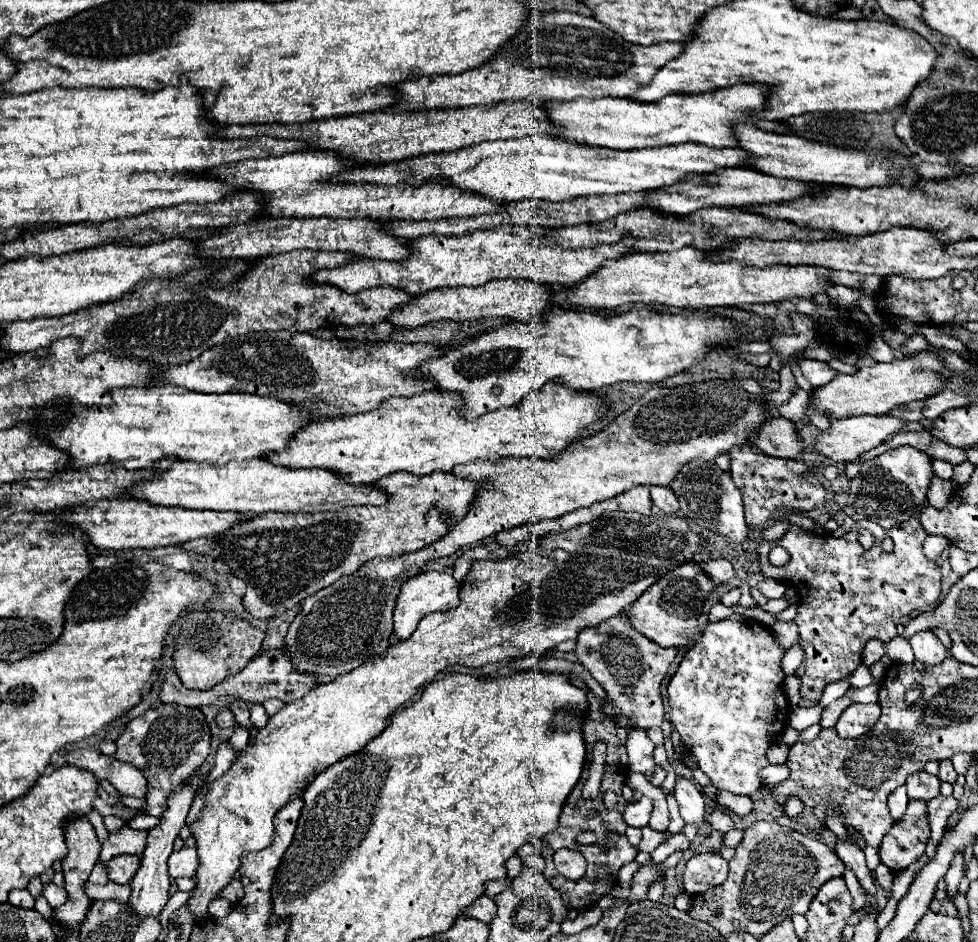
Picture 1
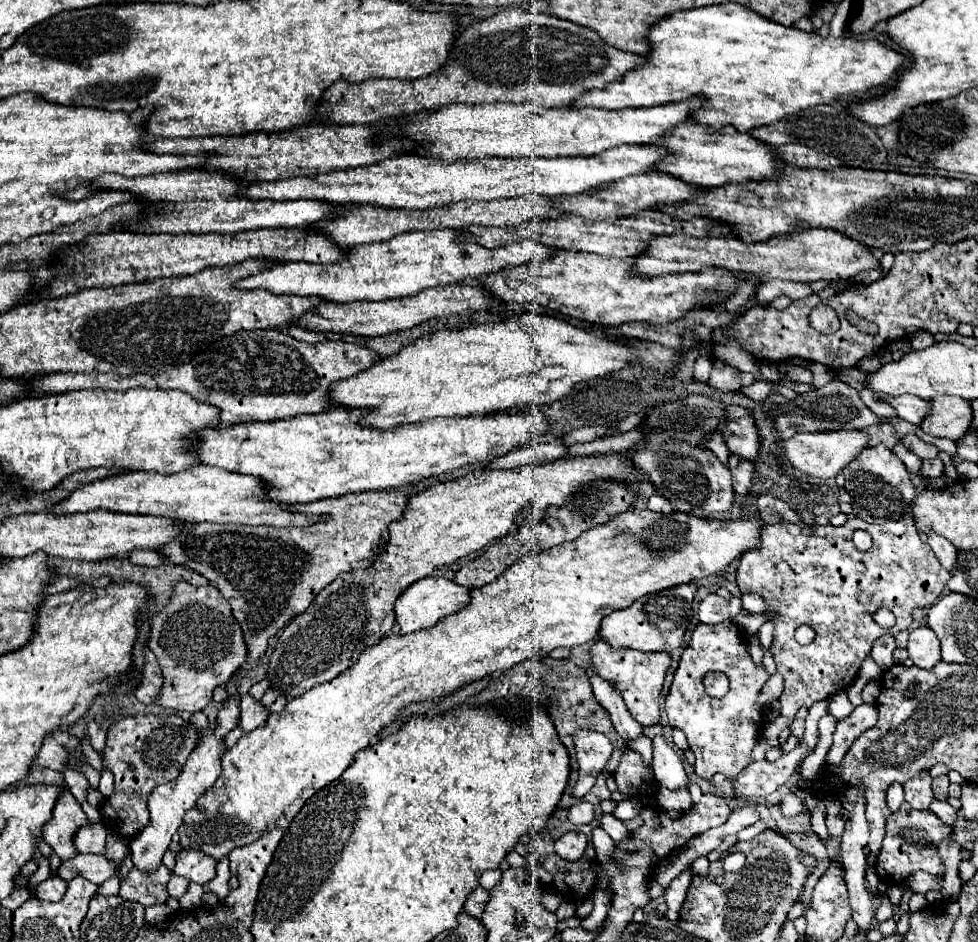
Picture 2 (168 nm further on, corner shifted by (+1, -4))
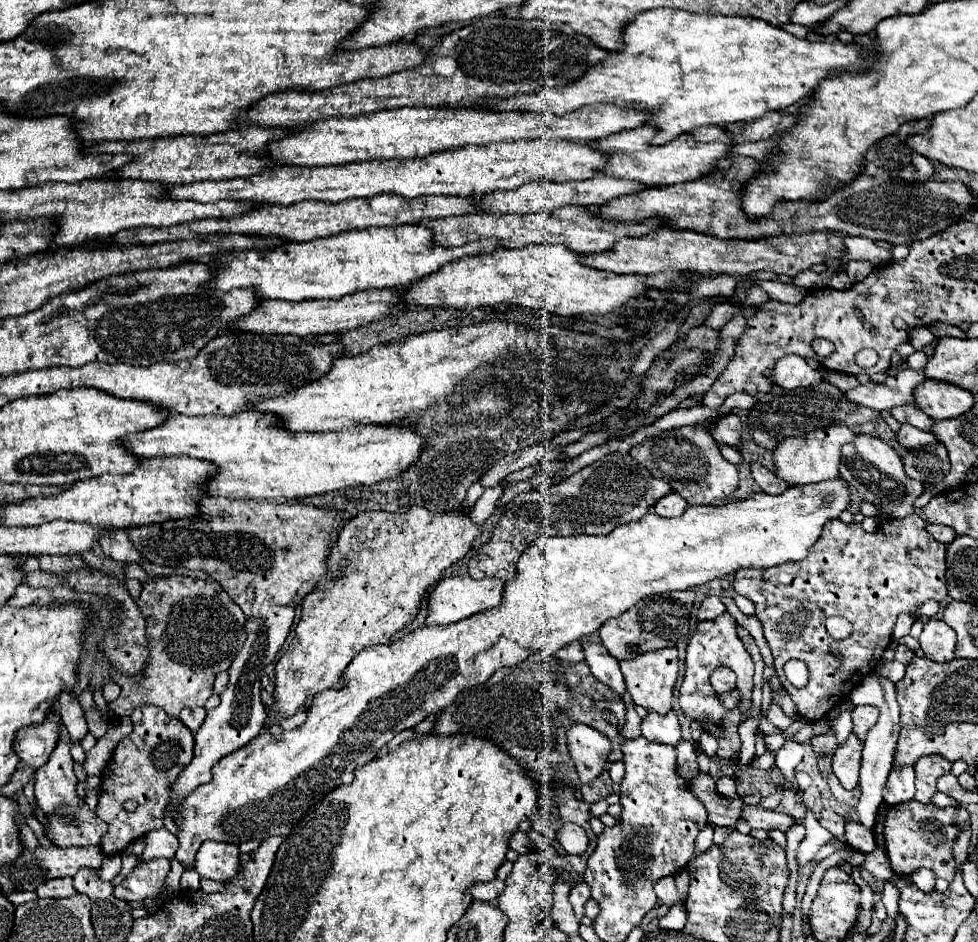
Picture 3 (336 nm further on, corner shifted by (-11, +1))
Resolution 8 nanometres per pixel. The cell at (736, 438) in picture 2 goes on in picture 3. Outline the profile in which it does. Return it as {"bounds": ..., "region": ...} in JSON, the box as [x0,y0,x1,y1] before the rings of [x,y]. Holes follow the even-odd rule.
{"bounds":[709,415,743,445],"region":[[[727,415],[727,417],[721,417],[711,429],[709,433],[713,435],[713,439],[717,443],[725,443],[725,445],[741,445],[741,439],[743,439],[743,431],[741,431],[741,419],[737,415]]]}

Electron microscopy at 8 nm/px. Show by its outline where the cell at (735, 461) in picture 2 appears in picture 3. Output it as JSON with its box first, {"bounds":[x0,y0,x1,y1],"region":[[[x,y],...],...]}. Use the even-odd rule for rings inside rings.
{"bounds":[721,445,745,465],"region":[[[721,445],[721,455],[723,455],[729,463],[733,463],[733,465],[743,465],[743,463],[745,463],[745,461],[743,461],[743,453],[741,453],[739,449],[735,449],[735,447]]]}

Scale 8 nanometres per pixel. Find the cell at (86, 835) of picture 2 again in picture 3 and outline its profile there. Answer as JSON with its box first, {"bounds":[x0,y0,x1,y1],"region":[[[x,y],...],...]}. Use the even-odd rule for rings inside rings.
{"bounds":[45,807,107,847],"region":[[[61,807],[57,815],[49,817],[49,827],[45,827],[47,837],[59,847],[93,847],[101,843],[107,825],[97,819],[87,807]]]}

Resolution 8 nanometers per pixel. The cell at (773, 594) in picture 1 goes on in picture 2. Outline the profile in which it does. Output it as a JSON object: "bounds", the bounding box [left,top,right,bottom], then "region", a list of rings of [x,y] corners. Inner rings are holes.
{"bounds":[742,594,765,613],"region":[[[743,594],[742,607],[752,613],[762,613],[765,606],[764,600],[757,594]]]}

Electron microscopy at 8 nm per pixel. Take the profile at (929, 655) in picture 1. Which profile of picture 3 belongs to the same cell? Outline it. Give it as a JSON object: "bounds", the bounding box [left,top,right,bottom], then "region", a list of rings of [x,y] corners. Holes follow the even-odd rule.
{"bounds":[919,619,955,663],"region":[[[929,619],[919,637],[925,657],[935,663],[947,663],[955,655],[955,631],[941,619]]]}

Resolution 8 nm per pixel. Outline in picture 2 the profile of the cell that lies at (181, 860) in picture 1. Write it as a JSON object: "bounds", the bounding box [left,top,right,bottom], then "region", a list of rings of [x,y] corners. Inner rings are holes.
{"bounds":[173,850,217,884],"region":[[[181,850],[177,854],[177,864],[173,872],[195,884],[207,884],[215,878],[215,866],[217,860],[199,850]]]}

